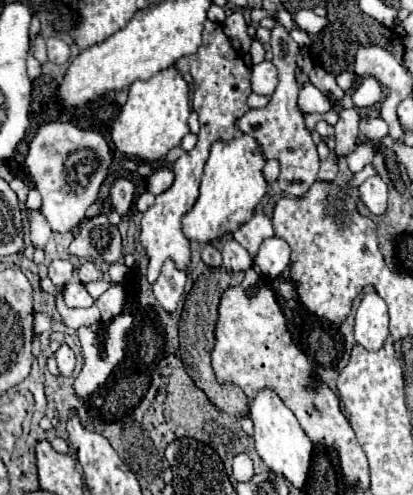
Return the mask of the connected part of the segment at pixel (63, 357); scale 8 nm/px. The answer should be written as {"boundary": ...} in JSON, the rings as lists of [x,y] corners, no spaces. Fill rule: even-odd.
{"boundary":[[[62,344],[58,348],[58,352],[54,354],[56,362],[58,362],[58,368],[60,368],[60,374],[62,376],[70,376],[72,370],[74,370],[74,352],[70,350],[68,344]]]}

